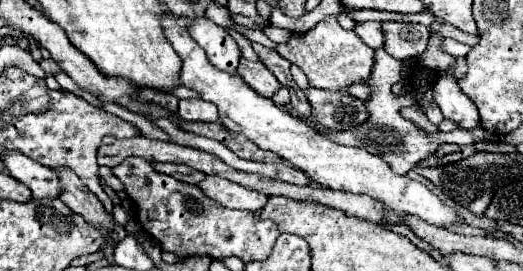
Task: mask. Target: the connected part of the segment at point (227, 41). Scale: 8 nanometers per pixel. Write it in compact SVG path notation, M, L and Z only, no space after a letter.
M207 16L201 18L187 18L187 30L191 38L201 44L201 48L207 52L207 58L221 70L229 74L237 74L237 64L239 64L239 48L237 42L229 36L227 28L217 26L213 20Z

